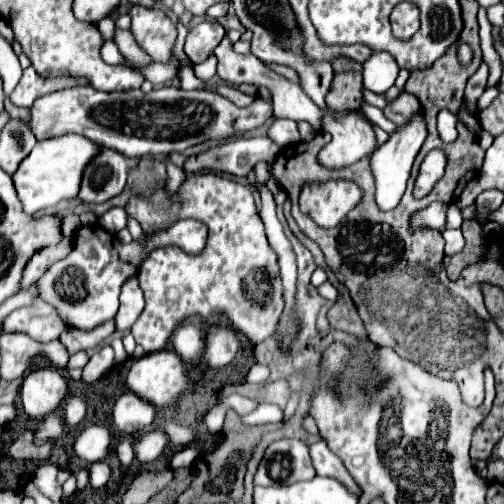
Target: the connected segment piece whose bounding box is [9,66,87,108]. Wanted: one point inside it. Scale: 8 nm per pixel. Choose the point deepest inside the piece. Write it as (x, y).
(31, 86)

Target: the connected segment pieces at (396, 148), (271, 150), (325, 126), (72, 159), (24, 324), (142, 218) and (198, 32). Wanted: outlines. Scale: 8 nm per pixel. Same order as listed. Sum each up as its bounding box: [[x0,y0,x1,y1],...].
[[371,108,427,210],[183,136,279,178],[319,108,375,168],[13,134,103,214],[3,304,67,342],[125,172,283,354],[185,22,225,62]]

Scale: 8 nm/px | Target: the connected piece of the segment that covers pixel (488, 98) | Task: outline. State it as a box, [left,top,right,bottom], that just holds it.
[477,84,500,112]

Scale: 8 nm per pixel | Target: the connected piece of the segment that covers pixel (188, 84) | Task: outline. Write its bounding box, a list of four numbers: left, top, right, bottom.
[177,64,205,90]

